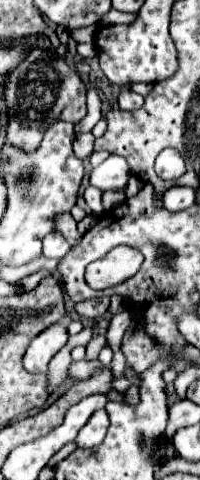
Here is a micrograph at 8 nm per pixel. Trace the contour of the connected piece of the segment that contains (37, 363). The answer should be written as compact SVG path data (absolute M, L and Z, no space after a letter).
M61 323L51 325L49 329L41 331L41 335L37 335L25 357L23 357L23 367L29 373L47 373L47 365L51 361L51 357L67 343L67 329Z

